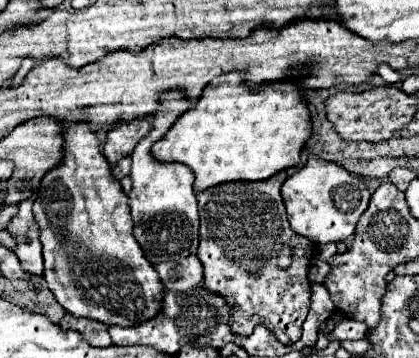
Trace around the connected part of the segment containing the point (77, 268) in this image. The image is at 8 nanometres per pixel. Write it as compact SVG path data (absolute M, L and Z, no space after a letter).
M72 122L72 124L64 124L64 162L60 164L60 168L54 168L52 172L48 172L38 188L38 200L34 202L34 220L40 228L40 242L42 242L42 250L44 250L44 280L48 284L48 288L52 290L52 294L56 296L56 300L76 318L92 318L98 322L104 322L108 326L118 324L118 326L132 326L136 322L146 322L148 318L156 316L160 310L160 302L164 296L164 288L160 286L160 276L156 274L154 266L144 258L144 254L140 254L140 246L136 246L136 240L132 236L132 216L128 214L128 196L122 192L120 184L116 178L112 178L110 174L110 166L106 162L106 158L102 156L100 150L100 138L90 130L88 122Z

